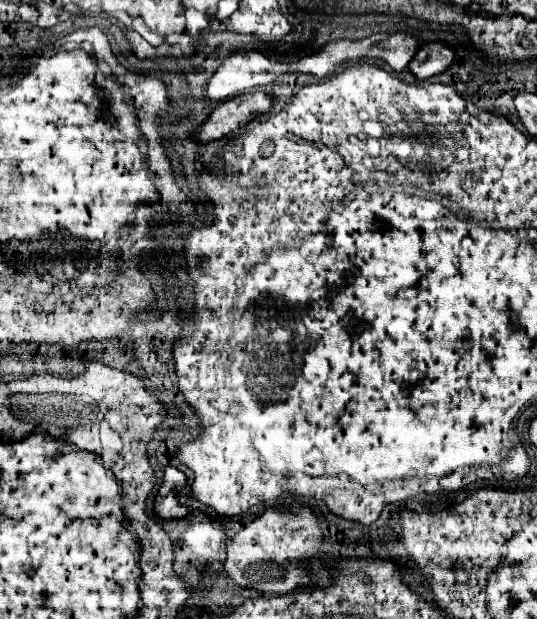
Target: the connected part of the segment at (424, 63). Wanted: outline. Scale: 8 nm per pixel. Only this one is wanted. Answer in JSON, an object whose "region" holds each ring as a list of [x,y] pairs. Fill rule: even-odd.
{"region":[[[424,43],[416,59],[406,67],[416,79],[428,79],[442,73],[454,61],[454,51],[444,43]]]}

